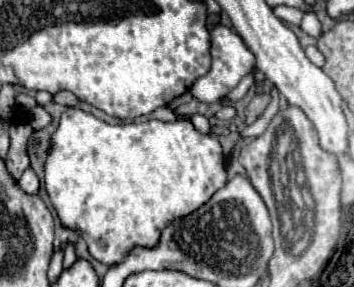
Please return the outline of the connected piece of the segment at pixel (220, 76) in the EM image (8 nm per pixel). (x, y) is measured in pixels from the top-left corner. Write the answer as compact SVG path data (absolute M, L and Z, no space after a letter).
M217 24L211 32L211 58L213 58L213 64L209 72L197 78L191 88L191 94L201 102L217 102L221 96L229 94L245 74L249 74L255 68L253 52L245 46L245 42L241 42L241 36L233 28L223 24Z

